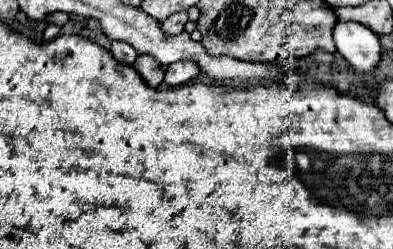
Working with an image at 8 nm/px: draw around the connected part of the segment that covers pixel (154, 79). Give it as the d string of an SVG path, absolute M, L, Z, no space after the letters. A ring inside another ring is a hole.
M146 54L138 56L136 62L134 62L134 68L144 78L144 82L150 84L152 88L158 88L162 84L162 80L164 80L164 68L152 56L146 56Z

